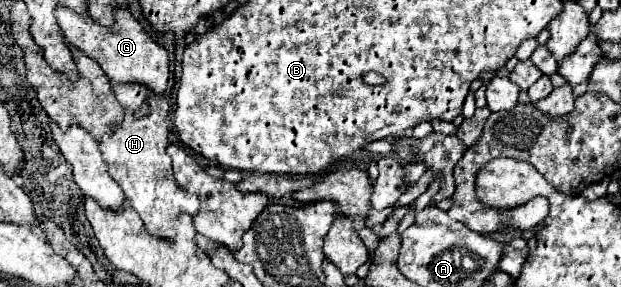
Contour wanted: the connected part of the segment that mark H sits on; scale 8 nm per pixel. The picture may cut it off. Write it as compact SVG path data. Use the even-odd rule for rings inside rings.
M112 84L112 88L116 94L116 100L124 108L124 122L116 128L116 132L112 136L106 136L100 150L102 150L102 158L106 160L106 164L110 168L110 176L124 188L126 198L130 200L130 204L136 208L136 212L144 220L146 230L158 238L166 238L168 242L178 240L178 244L182 244L184 240L194 240L194 244L204 252L224 248L222 244L216 244L214 240L208 240L200 233L197 233L196 243L196 229L193 219L200 210L198 196L194 196L178 186L174 172L172 172L172 160L166 154L168 134L170 134L170 104L168 104L168 100L164 96L152 94L150 90L146 90L140 84L136 84L136 86ZM142 106L148 106L150 112L146 116L138 118L136 112Z

